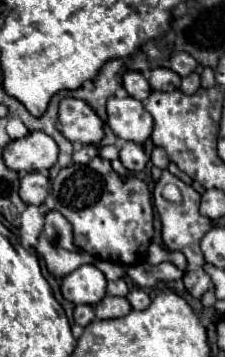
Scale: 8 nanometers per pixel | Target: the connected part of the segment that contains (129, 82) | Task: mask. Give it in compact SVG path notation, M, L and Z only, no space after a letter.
M124 72L122 84L124 84L126 92L128 92L130 96L134 96L136 100L144 100L144 98L148 98L150 92L152 92L148 80L146 80L140 72Z

